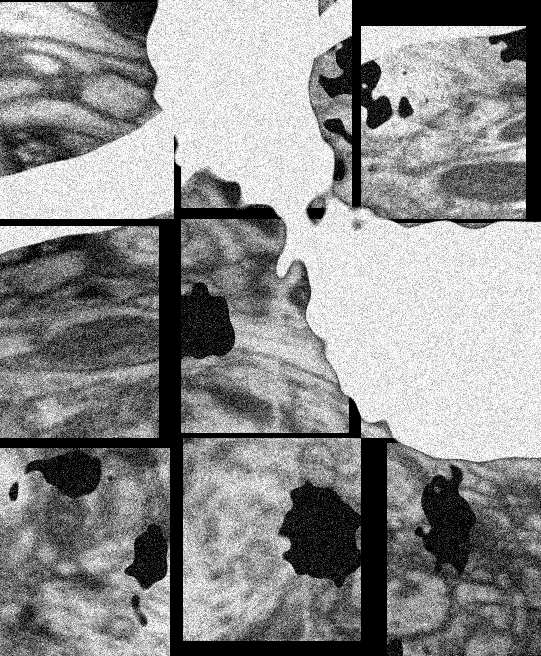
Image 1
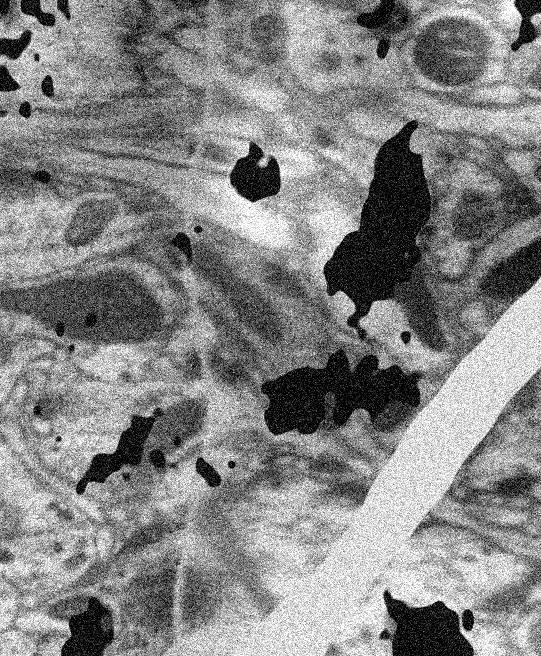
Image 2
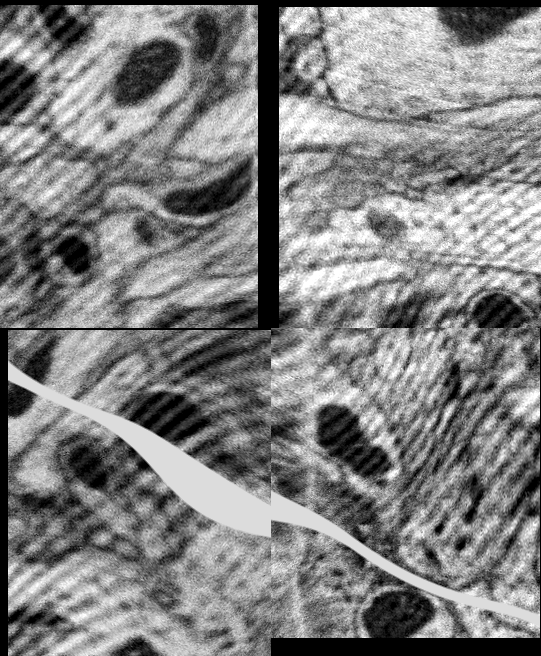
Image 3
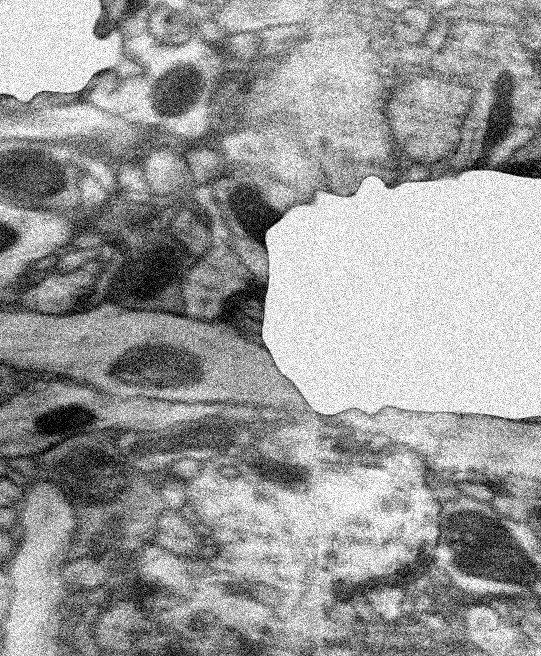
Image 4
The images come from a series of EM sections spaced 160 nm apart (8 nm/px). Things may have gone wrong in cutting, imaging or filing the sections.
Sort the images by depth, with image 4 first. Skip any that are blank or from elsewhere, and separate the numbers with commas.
4, 1, 3, 2

